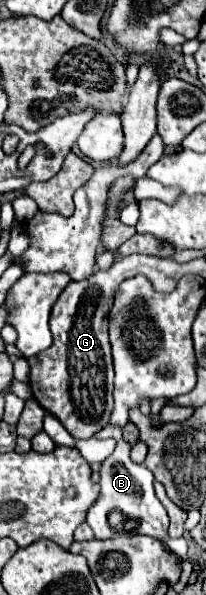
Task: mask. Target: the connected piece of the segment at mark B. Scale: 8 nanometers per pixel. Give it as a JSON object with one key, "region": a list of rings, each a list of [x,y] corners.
{"region":[[[117,437],[117,447],[113,451],[113,455],[109,459],[103,461],[103,469],[101,469],[101,495],[95,501],[95,505],[89,509],[87,513],[87,523],[93,529],[97,539],[109,539],[109,537],[117,537],[123,531],[117,531],[109,525],[109,513],[117,511],[121,515],[125,515],[127,519],[139,519],[139,535],[149,535],[155,539],[165,539],[167,541],[167,525],[169,525],[169,517],[165,507],[157,501],[155,491],[153,491],[153,473],[145,467],[145,465],[137,465],[129,459],[129,451],[131,451],[131,443],[127,443],[123,437]]]}

